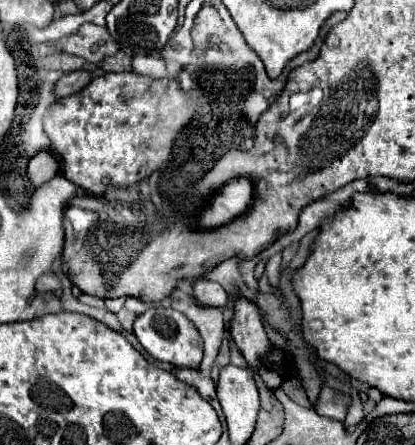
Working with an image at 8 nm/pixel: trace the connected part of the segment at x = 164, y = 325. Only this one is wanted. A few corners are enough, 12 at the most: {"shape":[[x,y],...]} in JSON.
{"shape":[[150,307],[134,321],[158,361],[198,367],[198,329],[178,311]]}

